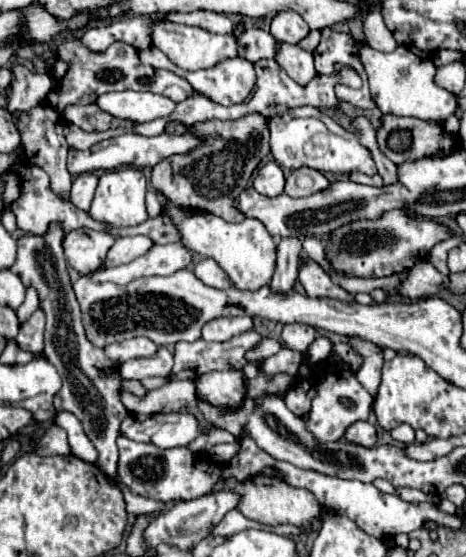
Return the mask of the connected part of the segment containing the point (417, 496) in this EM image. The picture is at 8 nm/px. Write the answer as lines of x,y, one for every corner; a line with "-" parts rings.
402,488
402,490
396,490
396,496
400,496
400,498
406,500
406,502
434,502
434,504
438,504
436,496
424,494
424,492
414,490
414,488

